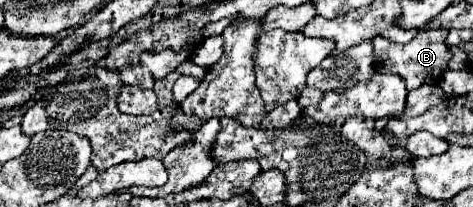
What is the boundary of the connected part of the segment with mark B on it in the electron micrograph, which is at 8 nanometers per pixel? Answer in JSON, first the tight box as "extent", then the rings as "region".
{"extent":[373,29,453,89],"region":[[[433,29],[433,31],[419,31],[409,43],[399,45],[399,43],[391,43],[385,37],[375,37],[373,45],[375,45],[375,69],[379,73],[395,73],[399,77],[405,79],[407,89],[415,89],[423,83],[431,83],[435,85],[437,79],[441,79],[441,75],[447,71],[447,65],[453,57],[449,45],[445,43],[447,39],[447,29]]]}

